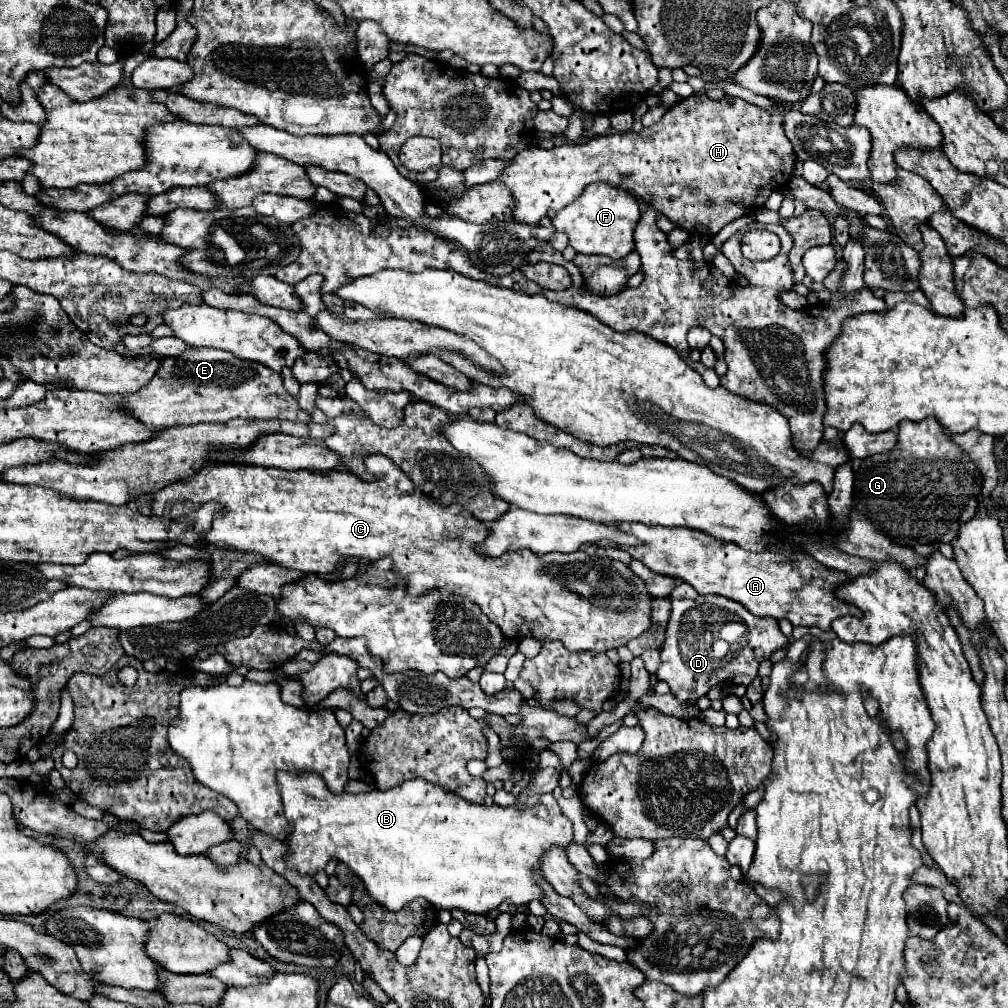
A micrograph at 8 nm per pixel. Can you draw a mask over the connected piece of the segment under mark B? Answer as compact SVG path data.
M278 772L278 786L280 786L280 796L282 796L282 806L284 806L284 814L286 818L294 824L294 832L286 838L286 844L290 846L290 852L284 860L286 860L286 866L288 868L294 868L298 870L302 876L314 876L318 870L324 870L326 864L330 862L330 858L334 856L338 862L344 862L366 886L368 894L372 898L376 898L376 902L380 902L384 908L392 910L392 912L398 912L404 908L404 904L408 904L410 900L414 898L424 898L428 900L432 906L436 908L442 908L442 910L452 910L452 908L460 908L460 910L466 910L466 912L472 912L472 914L490 914L492 910L496 910L502 902L510 902L514 906L526 906L530 904L532 900L542 900L544 898L544 892L542 888L538 886L538 880L546 880L542 874L540 874L540 860L544 856L544 852L548 852L552 846L560 846L560 848L568 848L570 844L574 844L574 830L572 830L572 822L560 812L558 804L556 804L556 798L552 794L538 794L538 796L530 796L526 798L524 802L520 804L514 804L514 806L508 806L508 808L502 808L498 804L492 804L492 806L486 806L486 804L472 804L440 786L432 786L432 782L424 782L424 780L410 780L410 782L404 782L402 786L398 788L392 788L392 790L386 790L386 792L380 792L380 790L372 790L372 792L366 792L366 794L348 794L348 792L342 792L342 794L332 794L324 782L322 776L314 774L314 772L304 772L304 774L298 774L298 776L292 776L288 772Z

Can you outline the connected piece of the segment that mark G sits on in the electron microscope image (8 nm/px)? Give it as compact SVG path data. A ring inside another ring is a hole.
M926 418L922 422L902 422L898 426L896 448L886 454L876 454L862 460L854 480L854 508L864 514L886 538L910 548L918 548L924 544L938 548L944 542L952 544L960 526L968 522L968 518L974 518L976 510L980 508L980 498L980 470L966 456L966 452L952 442L952 438L934 418Z

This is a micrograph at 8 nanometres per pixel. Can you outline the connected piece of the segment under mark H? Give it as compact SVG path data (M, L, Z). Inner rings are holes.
M700 92L680 100L662 116L660 122L650 128L642 128L642 132L616 132L596 136L582 144L554 146L552 150L526 148L500 174L500 180L516 198L516 222L536 226L550 208L560 210L562 206L574 202L590 182L608 182L628 190L644 202L650 200L658 212L666 214L676 228L688 232L690 236L712 238L736 218L762 210L768 196L790 182L796 166L796 154L784 134L784 118L780 118L780 110L788 110L788 106L780 106L780 102L776 102L776 110L764 110L734 96L710 100Z

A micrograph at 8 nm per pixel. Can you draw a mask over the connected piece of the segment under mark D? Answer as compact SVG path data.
M680 582L670 594L670 600L672 616L656 676L666 682L672 694L682 702L696 702L716 684L748 686L756 678L758 664L788 644L776 620L752 616L742 604L724 596L702 596L686 582Z

